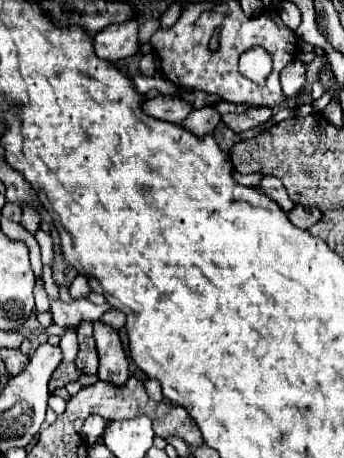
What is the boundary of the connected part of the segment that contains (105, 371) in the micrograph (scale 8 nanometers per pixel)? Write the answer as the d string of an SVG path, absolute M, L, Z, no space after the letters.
M94 322L94 338L96 338L98 356L100 356L98 380L122 388L130 376L130 370L128 370L128 360L122 350L118 332L100 322Z

